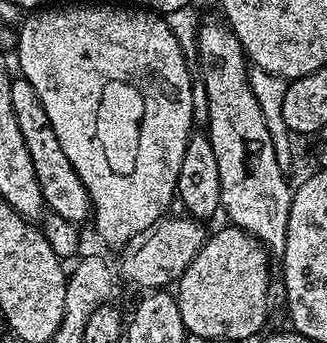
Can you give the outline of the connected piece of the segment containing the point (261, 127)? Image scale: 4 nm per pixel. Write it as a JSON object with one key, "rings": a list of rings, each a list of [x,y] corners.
{"rings":[[[202,22],[197,28],[197,63],[201,66],[199,82],[204,85],[209,106],[209,122],[207,134],[211,141],[211,149],[215,149],[215,161],[219,161],[219,193],[221,194],[221,211],[232,226],[251,233],[265,246],[270,256],[280,257],[285,254],[287,241],[287,217],[291,217],[291,201],[294,188],[289,187],[285,175],[281,172],[282,160],[275,153],[275,145],[271,141],[271,133],[267,129],[267,121],[263,117],[263,109],[259,109],[259,101],[255,101],[255,93],[249,84],[249,71],[245,51],[240,41],[229,30],[224,22]]]}

